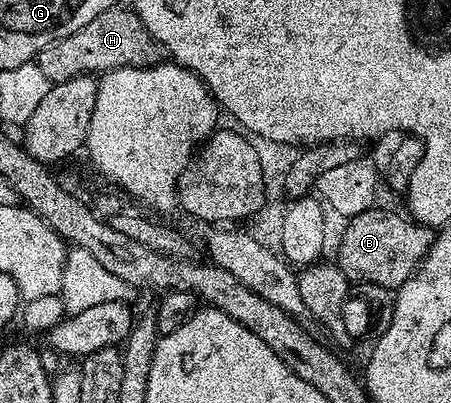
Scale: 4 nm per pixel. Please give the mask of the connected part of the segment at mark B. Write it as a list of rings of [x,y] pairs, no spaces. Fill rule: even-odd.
[[[374,207],[344,222],[335,263],[350,282],[381,285],[393,291],[419,268],[422,259],[429,254],[435,233],[430,226],[403,217]]]

